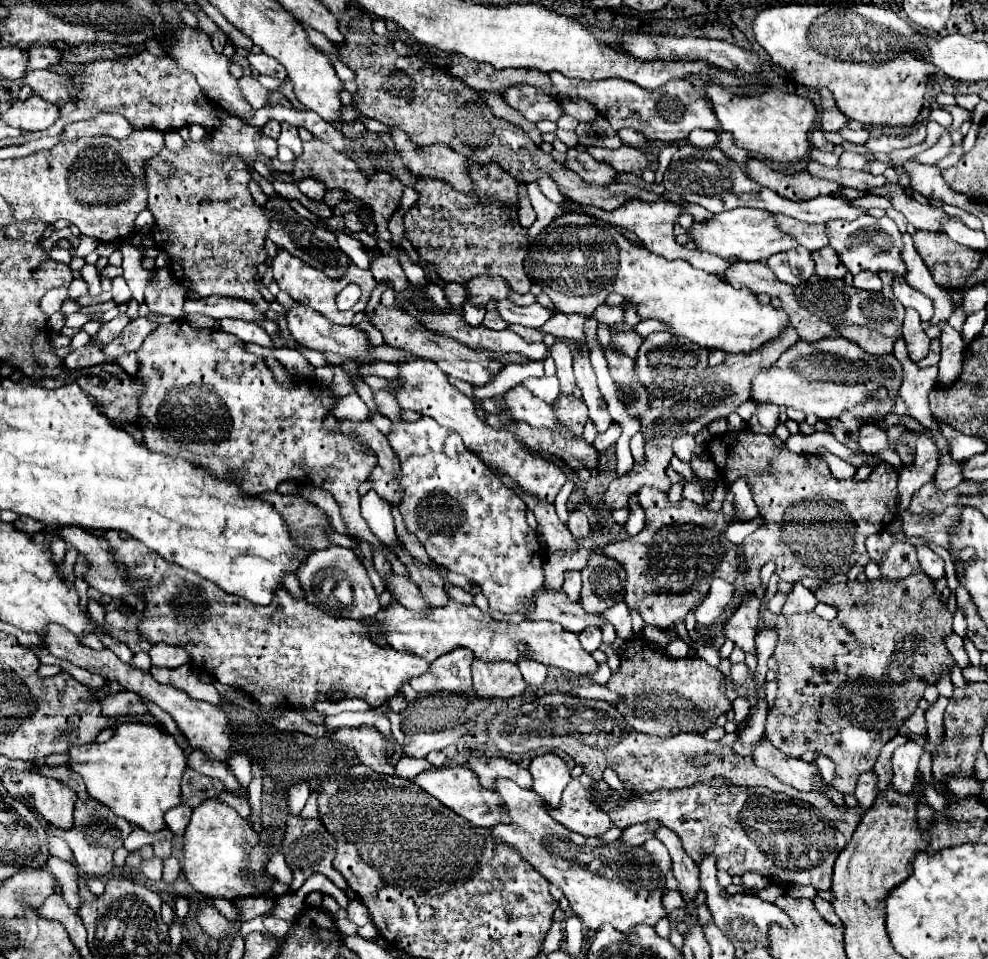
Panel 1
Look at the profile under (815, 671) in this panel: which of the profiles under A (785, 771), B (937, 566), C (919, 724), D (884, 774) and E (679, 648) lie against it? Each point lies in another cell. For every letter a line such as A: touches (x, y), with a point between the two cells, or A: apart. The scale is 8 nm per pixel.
A: touches (780, 749)
B: touches (926, 574)
C: touches (906, 720)
D: touches (882, 748)
E: apart

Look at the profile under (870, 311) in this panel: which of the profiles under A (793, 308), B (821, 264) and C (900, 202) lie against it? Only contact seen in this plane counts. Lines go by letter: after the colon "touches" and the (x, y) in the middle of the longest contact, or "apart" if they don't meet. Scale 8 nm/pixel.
A: touches (814, 312)
B: touches (827, 278)
C: apart

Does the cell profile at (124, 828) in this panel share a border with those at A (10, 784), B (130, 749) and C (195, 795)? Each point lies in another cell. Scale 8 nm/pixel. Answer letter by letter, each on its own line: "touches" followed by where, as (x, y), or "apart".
A: touches (73, 818)
B: touches (113, 811)
C: apart

